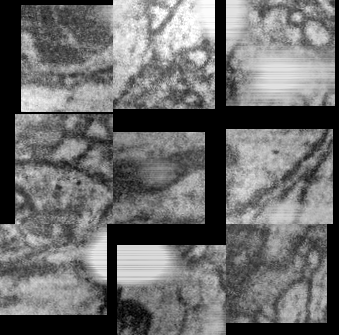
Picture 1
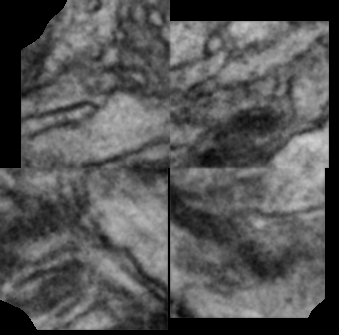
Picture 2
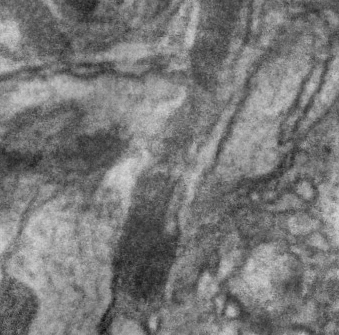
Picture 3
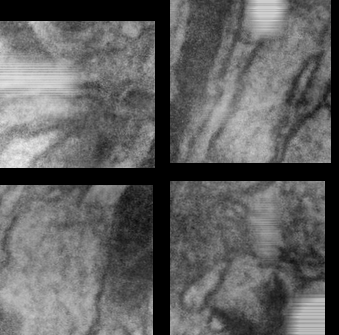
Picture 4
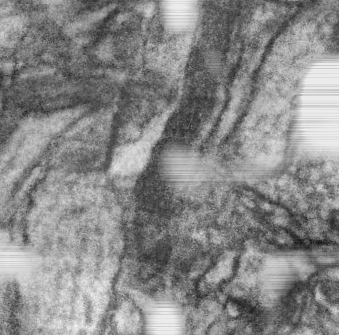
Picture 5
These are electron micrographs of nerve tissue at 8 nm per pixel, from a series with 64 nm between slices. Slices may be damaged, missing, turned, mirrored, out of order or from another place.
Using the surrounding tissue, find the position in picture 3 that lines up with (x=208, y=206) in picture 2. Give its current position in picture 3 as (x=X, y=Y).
(x=92, y=165)

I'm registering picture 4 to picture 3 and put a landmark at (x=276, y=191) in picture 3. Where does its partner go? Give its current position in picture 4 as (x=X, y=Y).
(x=261, y=204)

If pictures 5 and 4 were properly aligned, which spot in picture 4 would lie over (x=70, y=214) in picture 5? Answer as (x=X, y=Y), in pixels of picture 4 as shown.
(x=53, y=231)

